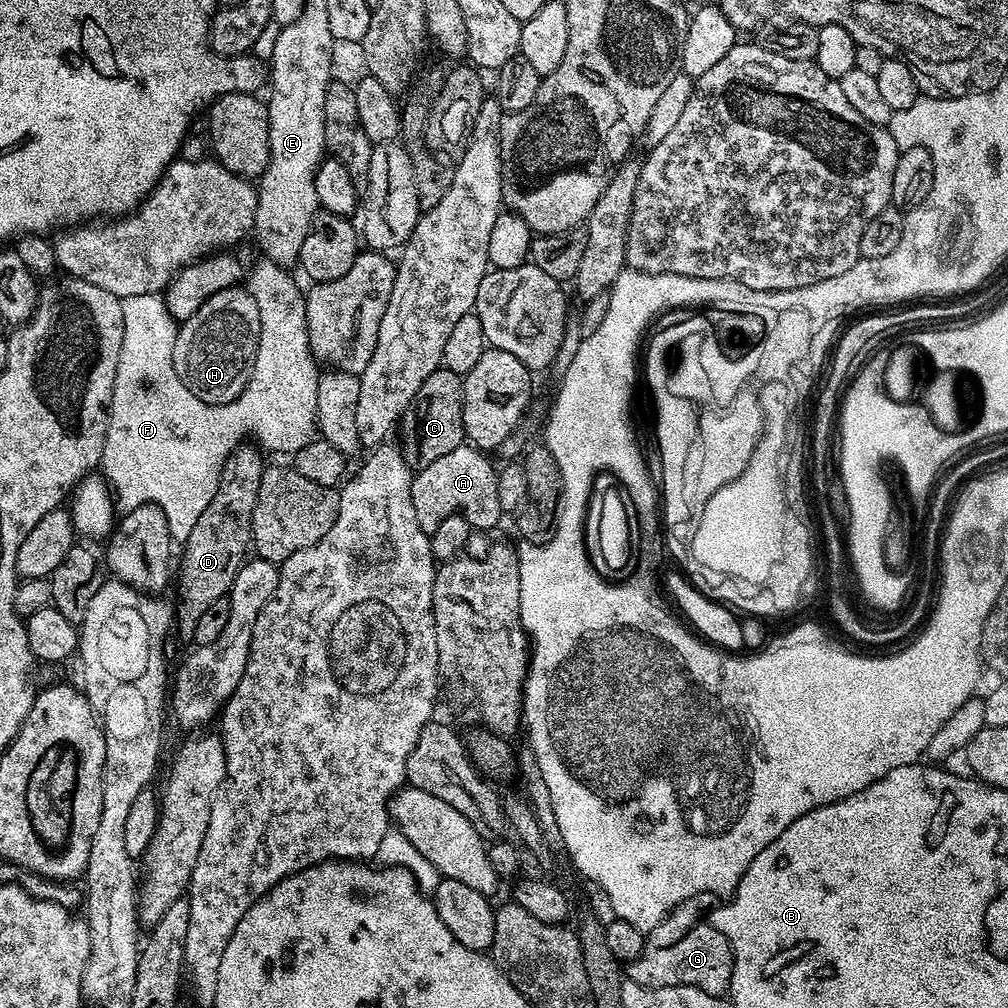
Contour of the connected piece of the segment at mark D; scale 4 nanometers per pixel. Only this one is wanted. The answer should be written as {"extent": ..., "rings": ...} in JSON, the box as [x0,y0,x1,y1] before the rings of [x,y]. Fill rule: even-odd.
{"extent":[174,444,266,640],"rings":[[[241,444],[223,464],[218,490],[210,505],[202,512],[190,534],[183,541],[184,554],[178,570],[179,602],[174,606],[174,630],[186,640],[192,640],[194,628],[211,602],[231,591],[237,571],[244,563],[251,545],[254,502],[257,501],[261,474],[266,467],[261,451],[252,444]]]}

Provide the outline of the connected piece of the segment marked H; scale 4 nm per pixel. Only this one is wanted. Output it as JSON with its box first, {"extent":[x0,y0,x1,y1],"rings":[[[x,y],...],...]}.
{"extent":[173,286,260,405],"rings":[[[233,286],[216,292],[200,309],[179,325],[173,344],[173,366],[178,378],[200,399],[201,405],[231,404],[242,394],[251,376],[255,360],[256,339],[260,332],[258,304],[247,287]]]}

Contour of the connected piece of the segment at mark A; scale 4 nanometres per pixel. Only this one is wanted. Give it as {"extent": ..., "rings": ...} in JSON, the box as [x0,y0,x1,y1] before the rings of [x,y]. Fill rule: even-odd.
{"extent":[412,442,502,534],"rings":[[[465,442],[413,475],[412,501],[421,530],[431,534],[444,518],[453,513],[463,515],[476,530],[492,528],[502,519],[496,477],[498,468],[484,456],[487,455],[481,449]]]}

